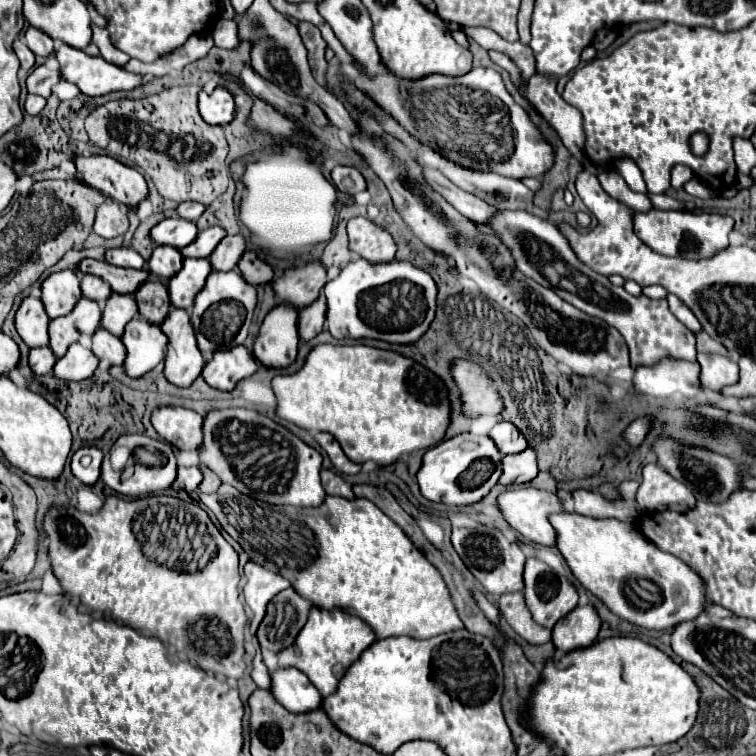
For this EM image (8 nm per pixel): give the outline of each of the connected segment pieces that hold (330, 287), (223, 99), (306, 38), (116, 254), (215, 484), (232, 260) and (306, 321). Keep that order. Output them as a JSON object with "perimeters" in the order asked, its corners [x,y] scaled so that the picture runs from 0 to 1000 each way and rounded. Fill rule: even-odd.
{"perimeters":[[[[479,341],[466,344],[444,368],[434,370],[426,389],[431,394],[431,434],[444,450],[497,447],[521,455],[545,455],[563,439],[577,410],[577,376],[571,365],[542,347],[524,344],[511,349],[489,349]]],[[[286,116],[283,122],[262,124],[262,148],[267,159],[278,167],[296,167],[307,159],[310,151],[310,130],[302,119]]],[[[394,29],[394,42],[397,42],[397,50],[407,66],[407,85],[413,90],[413,98],[421,103],[423,111],[429,111],[429,95],[434,90],[434,85],[429,79],[431,56],[426,53],[421,37],[410,29]]],[[[148,328],[148,331],[140,331],[138,341],[140,341],[143,349],[159,352],[159,354],[180,354],[180,357],[190,354],[190,341],[180,331],[175,331],[175,328]]],[[[267,619],[267,627],[270,627],[270,635],[267,635],[262,648],[265,651],[286,651],[291,646],[291,632],[275,619]]],[[[317,310],[312,312],[296,312],[296,317],[288,320],[288,325],[283,328],[283,333],[275,339],[278,349],[283,357],[288,360],[302,360],[302,357],[310,357],[320,333],[323,333],[325,323],[323,323],[323,315]]],[[[423,392],[421,397],[415,397],[415,402],[405,405],[397,413],[397,421],[394,421],[397,450],[407,452],[415,444],[421,444],[426,437],[429,437],[429,397]]]]}

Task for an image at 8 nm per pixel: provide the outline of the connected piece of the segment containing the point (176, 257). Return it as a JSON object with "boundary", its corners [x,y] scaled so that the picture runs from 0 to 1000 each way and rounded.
{"boundary":[[[206,325],[193,349],[193,357],[201,365],[217,365],[217,368],[230,365],[235,354],[241,354],[241,336],[235,333],[235,328],[225,325]]]}

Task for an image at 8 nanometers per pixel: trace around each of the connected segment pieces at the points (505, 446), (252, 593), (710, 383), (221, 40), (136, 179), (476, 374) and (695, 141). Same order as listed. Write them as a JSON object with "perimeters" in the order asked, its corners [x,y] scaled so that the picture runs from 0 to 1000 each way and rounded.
{"perimeters":[[[[659,558],[651,569],[648,569],[648,579],[653,582],[656,593],[664,598],[664,601],[683,601],[683,598],[690,598],[696,595],[696,582],[690,582],[690,574],[685,574],[685,579],[680,582],[677,579],[677,571],[680,571],[680,561],[675,558]]],[[[328,743],[323,749],[323,759],[328,759],[328,767],[320,778],[323,786],[323,796],[328,802],[328,807],[333,810],[333,823],[331,828],[341,828],[349,810],[352,810],[352,799],[376,778],[384,775],[381,767],[373,767],[373,762],[362,759],[362,757],[352,757],[352,751]]],[[[923,468],[923,479],[926,479],[926,487],[929,487],[926,503],[929,503],[929,508],[931,508],[934,513],[952,519],[955,513],[968,511],[968,508],[976,505],[976,481],[968,479],[966,474],[952,471],[952,468]]],[[[291,24],[291,26],[283,32],[280,50],[283,50],[283,58],[286,58],[288,63],[310,63],[310,61],[315,58],[312,26],[296,26],[296,24]]],[[[106,206],[101,209],[101,222],[108,228],[111,243],[153,262],[167,275],[175,275],[196,262],[190,233],[146,206]]],[[[603,476],[598,487],[601,503],[611,513],[611,529],[614,529],[614,545],[619,550],[635,550],[635,548],[651,548],[656,550],[661,545],[661,524],[653,516],[646,495],[638,492],[635,484],[614,476]]],[[[922,175],[914,180],[911,189],[919,205],[930,206],[937,198],[938,183],[934,177]]]]}

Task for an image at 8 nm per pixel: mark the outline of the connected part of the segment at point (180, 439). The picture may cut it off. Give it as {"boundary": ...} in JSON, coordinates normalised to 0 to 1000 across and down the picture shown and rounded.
{"boundary":[[[212,537],[201,545],[206,571],[238,595],[259,595],[267,582],[267,550],[249,540]]]}

